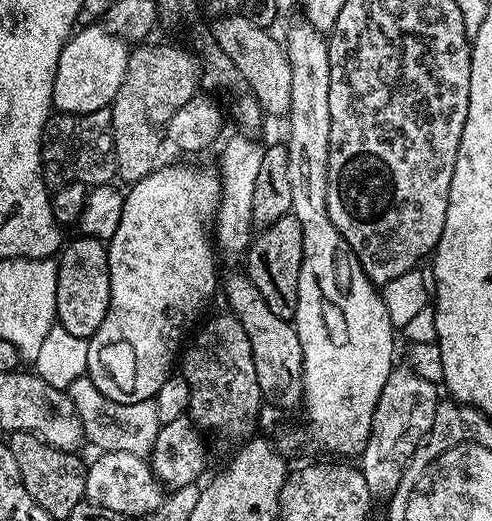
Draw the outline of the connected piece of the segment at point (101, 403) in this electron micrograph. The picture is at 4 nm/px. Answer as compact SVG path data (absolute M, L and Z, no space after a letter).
M87 375L78 377L71 384L69 396L77 415L83 424L83 436L88 442L96 445L96 450L112 453L113 451L129 451L133 455L146 458L155 446L159 434L158 407L154 400L141 403L117 403L101 391Z

